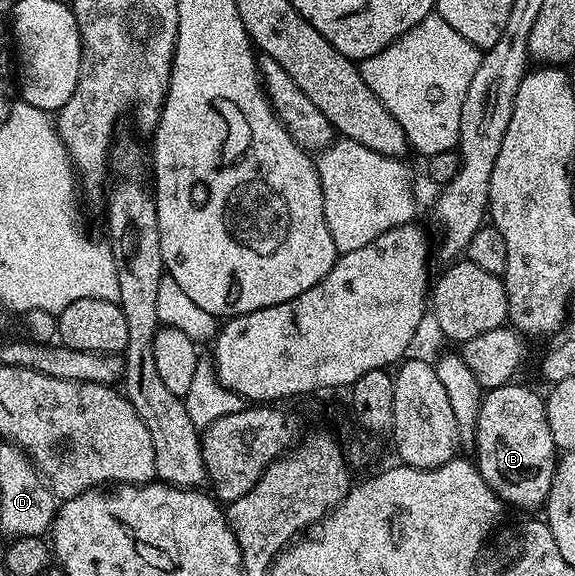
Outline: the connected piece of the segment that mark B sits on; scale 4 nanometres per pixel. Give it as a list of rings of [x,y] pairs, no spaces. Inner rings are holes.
[[[507,384],[483,393],[472,450],[473,453],[478,453],[476,465],[480,476],[507,507],[519,506],[522,510],[534,510],[537,506],[539,509],[546,505],[559,455],[552,440],[552,432],[548,428],[545,397],[541,393],[538,395],[530,386],[514,385]]]

